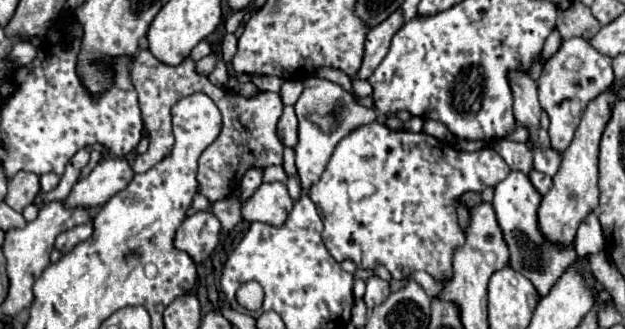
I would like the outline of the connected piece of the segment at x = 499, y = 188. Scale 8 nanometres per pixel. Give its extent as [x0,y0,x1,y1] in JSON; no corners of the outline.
[493,172,575,296]

